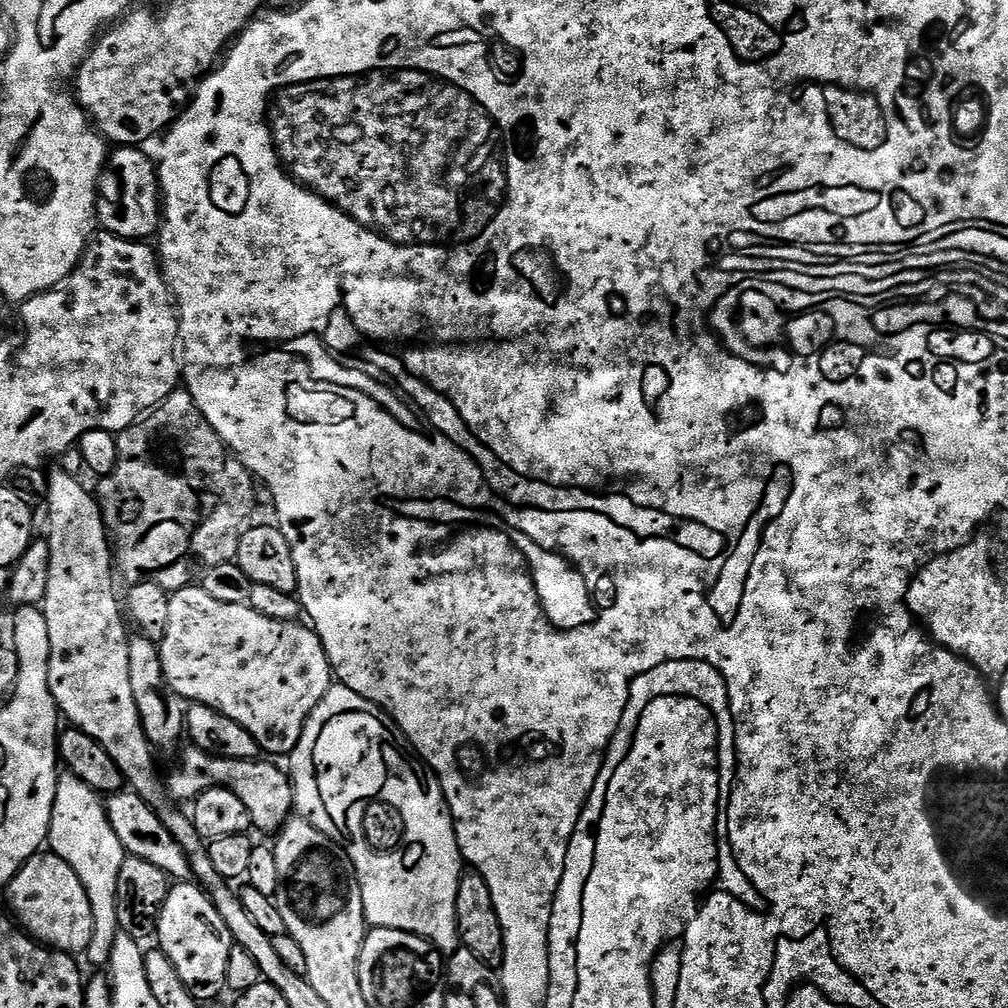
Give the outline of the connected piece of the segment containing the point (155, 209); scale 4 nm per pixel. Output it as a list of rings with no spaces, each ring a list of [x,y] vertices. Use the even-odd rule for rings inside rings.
[[[120,146],[109,155],[104,173],[100,175],[100,186],[96,189],[96,219],[103,231],[121,236],[127,240],[147,241],[147,236],[155,237],[162,223],[162,197],[160,195],[160,174],[158,164],[144,153],[140,146]]]

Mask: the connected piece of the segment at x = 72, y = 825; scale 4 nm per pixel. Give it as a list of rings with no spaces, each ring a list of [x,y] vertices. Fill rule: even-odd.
[[[61,775],[56,781],[46,844],[55,856],[70,866],[70,870],[74,870],[74,874],[78,874],[86,890],[86,898],[90,898],[94,934],[90,938],[86,959],[92,964],[107,965],[114,950],[114,938],[121,931],[118,922],[118,870],[122,870],[126,853],[122,842],[118,842],[118,834],[114,834],[114,826],[110,826],[108,810],[101,793],[77,776]]]

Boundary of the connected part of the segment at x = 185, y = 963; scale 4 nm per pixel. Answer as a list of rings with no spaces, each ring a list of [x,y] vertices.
[[[176,882],[169,887],[168,897],[162,906],[162,914],[158,918],[155,943],[170,958],[174,970],[178,970],[178,978],[186,982],[186,990],[190,990],[192,997],[197,1002],[212,1000],[221,991],[227,989],[226,970],[230,967],[230,950],[234,947],[234,941],[230,934],[230,926],[222,922],[222,914],[214,906],[214,902],[208,897],[207,892],[196,882]]]

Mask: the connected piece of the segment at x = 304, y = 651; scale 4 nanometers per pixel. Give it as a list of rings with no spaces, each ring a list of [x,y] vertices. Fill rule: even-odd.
[[[202,586],[179,588],[169,595],[168,601],[170,623],[166,625],[166,634],[158,647],[162,670],[173,693],[181,701],[204,704],[238,722],[238,726],[247,730],[265,753],[280,756],[276,758],[287,757],[294,746],[298,746],[308,715],[318,702],[322,702],[334,683],[326,650],[315,631],[308,626],[303,628],[300,622],[266,618],[247,604],[218,602],[218,598],[210,598]]]

